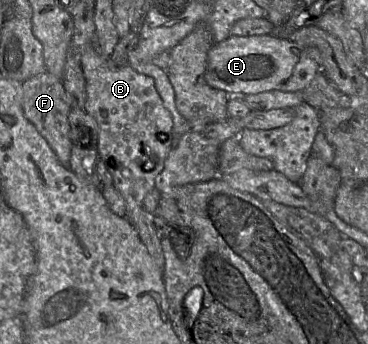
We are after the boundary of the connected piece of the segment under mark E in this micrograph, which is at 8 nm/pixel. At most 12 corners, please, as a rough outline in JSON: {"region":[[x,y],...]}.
{"region":[[274,33],[208,52],[205,80],[228,94],[303,92],[317,48]]}

